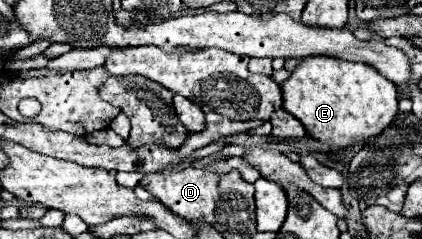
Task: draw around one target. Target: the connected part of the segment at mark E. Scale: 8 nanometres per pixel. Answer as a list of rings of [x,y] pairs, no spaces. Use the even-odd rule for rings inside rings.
[[[314,55],[314,57],[304,57],[300,59],[298,67],[292,71],[292,75],[280,85],[282,87],[282,99],[284,99],[284,109],[292,113],[296,119],[302,121],[306,131],[318,139],[324,141],[332,147],[348,147],[360,141],[370,141],[372,137],[380,135],[390,121],[398,113],[398,89],[392,81],[382,77],[376,69],[368,67],[366,63],[350,63],[344,59],[336,57],[324,57],[324,55]]]

